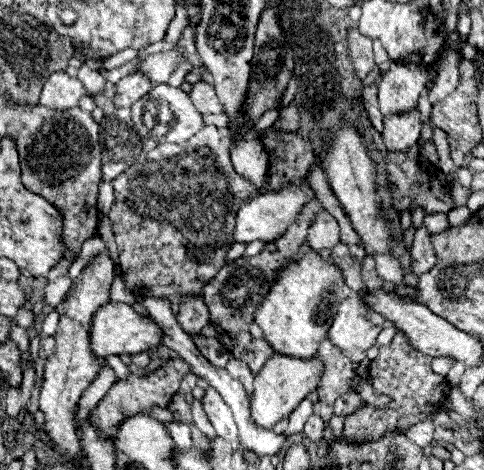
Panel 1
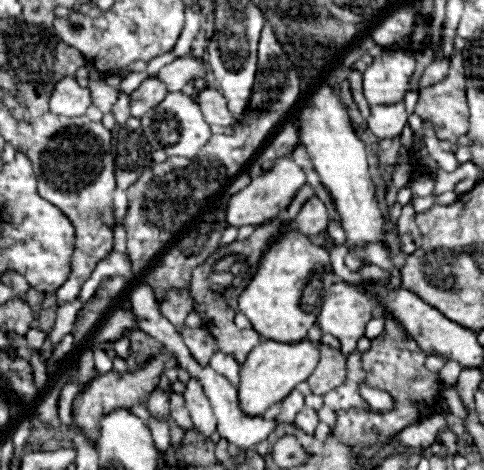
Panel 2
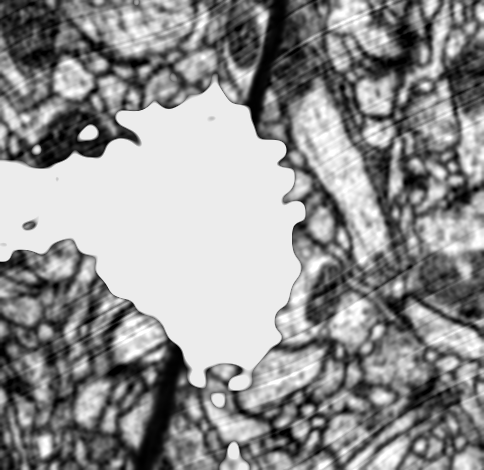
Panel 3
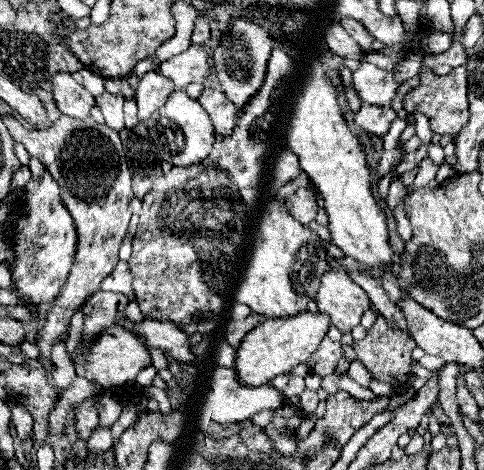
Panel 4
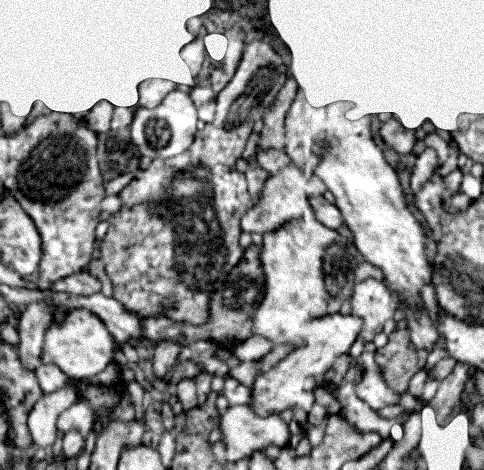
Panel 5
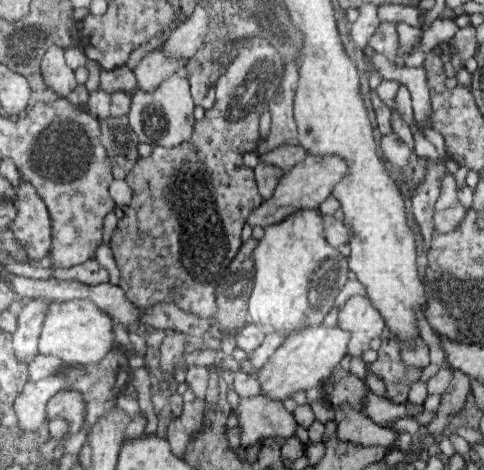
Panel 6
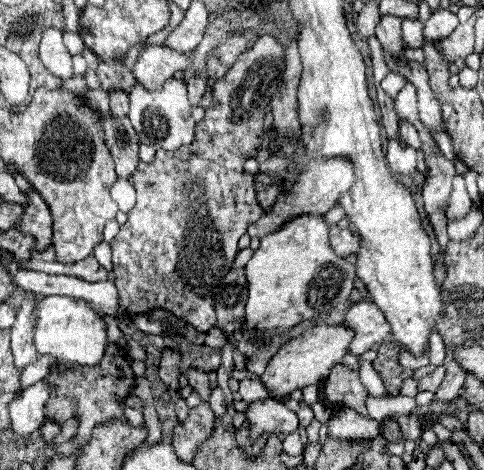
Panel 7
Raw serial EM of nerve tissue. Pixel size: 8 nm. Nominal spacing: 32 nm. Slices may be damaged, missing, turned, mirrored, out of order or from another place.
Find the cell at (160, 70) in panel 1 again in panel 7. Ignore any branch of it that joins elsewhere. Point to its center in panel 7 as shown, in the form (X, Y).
(184, 38)

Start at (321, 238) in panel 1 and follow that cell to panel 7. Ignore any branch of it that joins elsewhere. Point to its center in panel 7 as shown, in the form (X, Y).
(346, 243)

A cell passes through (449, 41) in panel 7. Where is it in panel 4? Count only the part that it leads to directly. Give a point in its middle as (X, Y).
(473, 32)

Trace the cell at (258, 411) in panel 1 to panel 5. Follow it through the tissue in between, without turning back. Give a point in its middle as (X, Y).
(314, 347)

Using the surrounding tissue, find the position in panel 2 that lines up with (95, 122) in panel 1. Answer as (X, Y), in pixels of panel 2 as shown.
(106, 132)

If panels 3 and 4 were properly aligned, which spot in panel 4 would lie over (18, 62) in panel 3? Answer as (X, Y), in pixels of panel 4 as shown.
(19, 88)

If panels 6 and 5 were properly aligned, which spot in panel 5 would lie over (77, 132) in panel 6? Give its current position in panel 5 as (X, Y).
(71, 149)

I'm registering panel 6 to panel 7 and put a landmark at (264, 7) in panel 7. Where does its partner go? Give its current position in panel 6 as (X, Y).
(262, 13)

